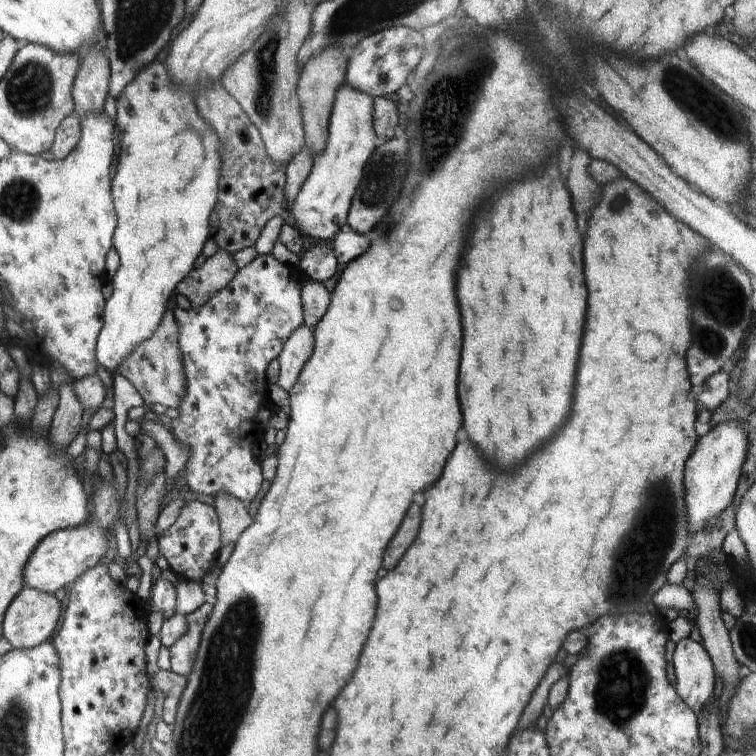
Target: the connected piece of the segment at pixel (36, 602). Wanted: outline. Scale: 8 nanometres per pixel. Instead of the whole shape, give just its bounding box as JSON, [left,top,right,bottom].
[3,585,64,649]

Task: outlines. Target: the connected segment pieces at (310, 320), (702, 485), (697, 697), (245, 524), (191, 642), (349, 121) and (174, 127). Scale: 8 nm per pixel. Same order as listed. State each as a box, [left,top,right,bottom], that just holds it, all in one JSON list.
[[301,280,331,328],[683,419,748,534],[673,638,715,713],[213,493,254,546],[169,603,212,677],[290,80,379,242],[95,60,221,372]]

